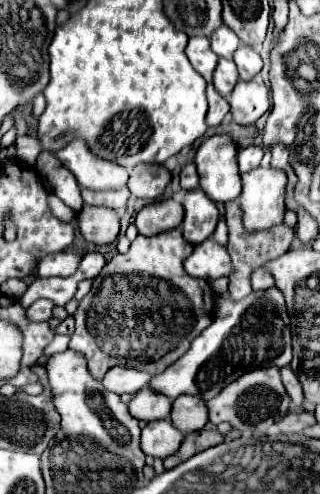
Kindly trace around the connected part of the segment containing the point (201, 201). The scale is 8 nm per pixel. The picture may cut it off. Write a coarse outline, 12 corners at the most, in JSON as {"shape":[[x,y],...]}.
{"shape":[[200,188],[186,192],[184,238],[210,238],[220,216]]}

